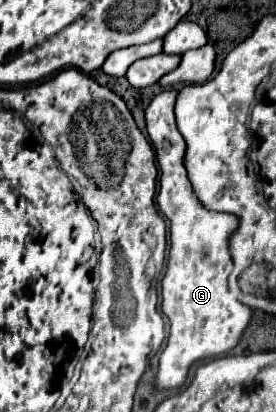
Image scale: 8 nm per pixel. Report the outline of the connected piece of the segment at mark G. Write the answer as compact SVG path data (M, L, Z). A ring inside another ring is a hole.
M165 90L157 94L145 110L147 132L155 144L157 162L161 166L161 188L157 194L157 204L165 218L171 222L171 262L167 266L161 290L163 312L169 318L169 342L159 356L159 374L155 380L155 384L165 390L179 388L185 382L193 362L219 356L235 348L251 320L251 308L235 300L227 290L227 276L233 268L227 250L227 238L237 228L237 218L233 214L209 212L201 208L193 196L183 166L185 142L177 130L173 114L175 96L175 90Z

